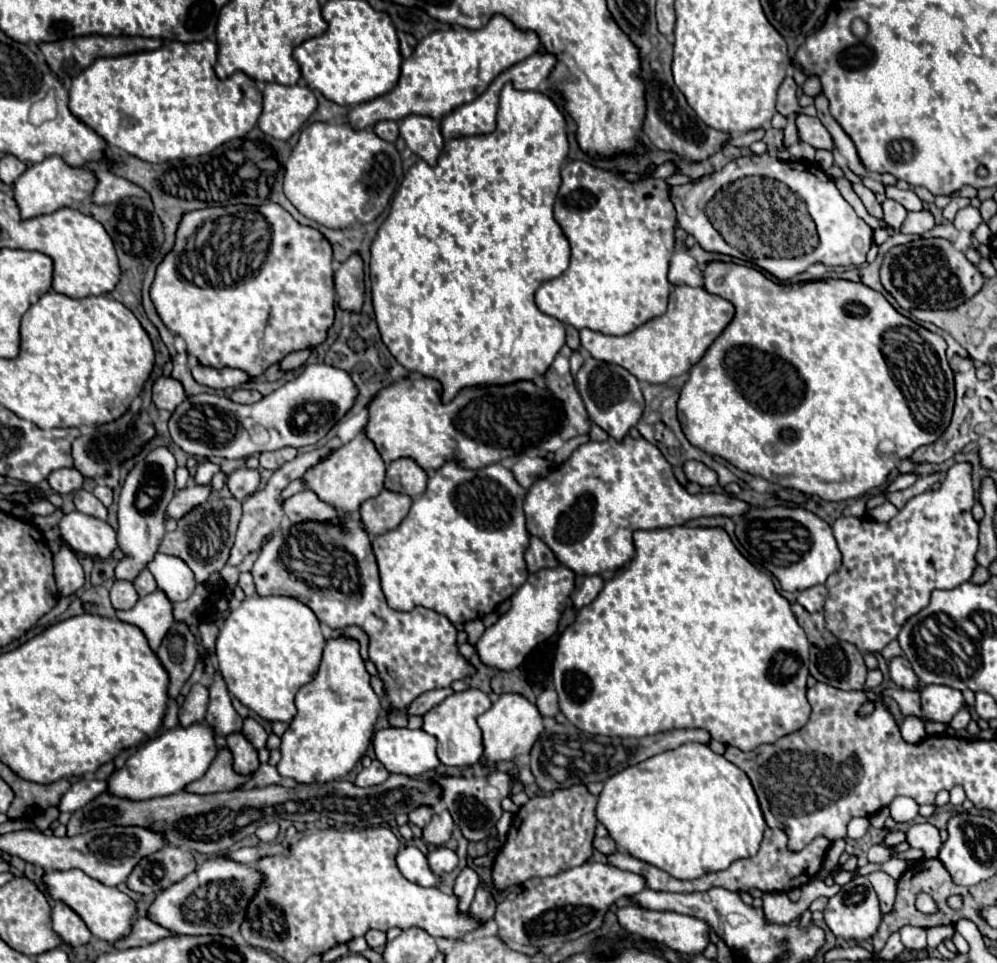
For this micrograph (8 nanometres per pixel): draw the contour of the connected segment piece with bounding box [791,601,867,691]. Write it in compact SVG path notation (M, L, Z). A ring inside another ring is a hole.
M797 601L791 605L793 613L799 621L799 625L805 629L809 645L811 645L811 663L809 663L809 673L831 687L837 687L841 691L859 691L865 687L865 675L867 675L867 667L863 663L863 655L861 651L857 651L857 647L853 647L853 643L845 643L841 639L837 639L835 635L829 635L829 631L825 631L825 617L823 613L807 613Z

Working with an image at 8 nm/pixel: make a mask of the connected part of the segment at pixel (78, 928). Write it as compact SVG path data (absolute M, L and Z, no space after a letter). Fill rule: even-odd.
M59 901L53 907L51 921L53 921L53 931L61 937L63 943L67 943L71 947L81 947L91 941L91 931L83 923L83 919L65 903Z

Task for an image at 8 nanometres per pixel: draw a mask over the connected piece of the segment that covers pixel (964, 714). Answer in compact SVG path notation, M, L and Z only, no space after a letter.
M963 707L963 709L953 717L953 721L951 721L949 725L951 725L955 731L965 731L965 729L967 729L969 719L971 719L971 715L969 715L969 711Z

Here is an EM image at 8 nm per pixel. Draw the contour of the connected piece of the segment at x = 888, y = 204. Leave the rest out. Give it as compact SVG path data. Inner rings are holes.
M885 199L881 203L881 207L883 207L883 213L885 213L885 223L891 225L893 229L899 229L901 223L905 221L905 215L907 215L905 207L897 201L891 201L891 199Z

